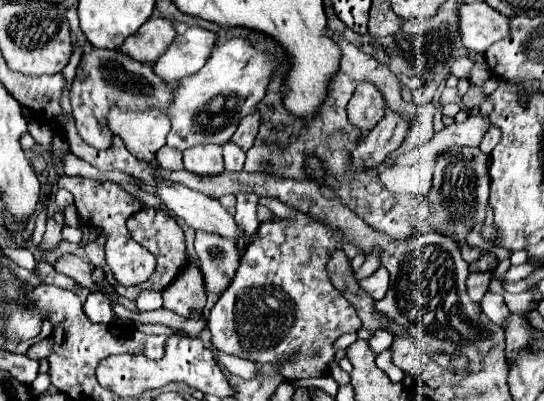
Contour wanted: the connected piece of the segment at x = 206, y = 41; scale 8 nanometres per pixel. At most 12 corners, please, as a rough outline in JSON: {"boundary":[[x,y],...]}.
{"boundary":[[191,27],[155,61],[167,83],[197,73],[217,33]]}

